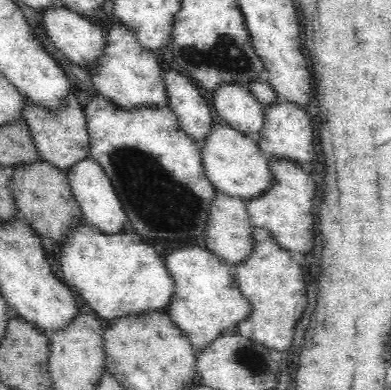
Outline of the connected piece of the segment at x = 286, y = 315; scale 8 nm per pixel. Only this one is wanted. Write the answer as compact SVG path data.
M252 228L251 244L250 253L241 262L230 266L229 270L250 306L249 314L235 325L233 332L266 348L288 351L294 337L293 327L308 304L302 268L298 266L298 261L291 258L288 250L278 245L268 230Z

